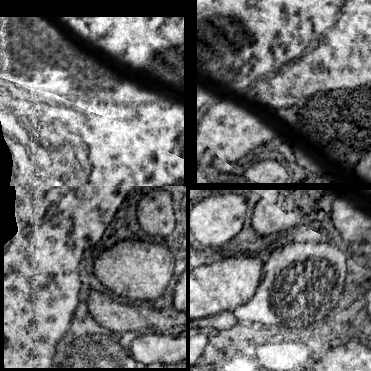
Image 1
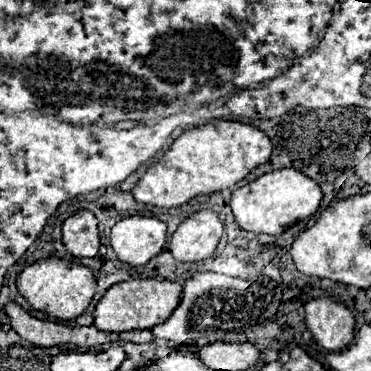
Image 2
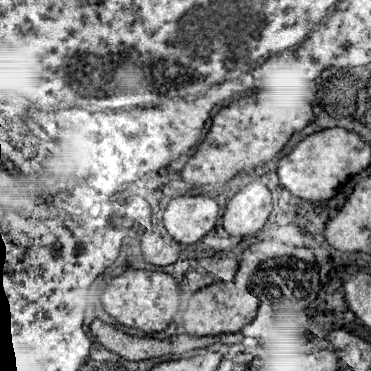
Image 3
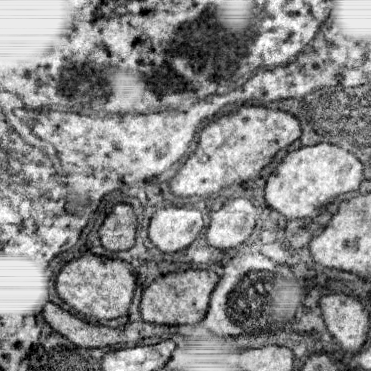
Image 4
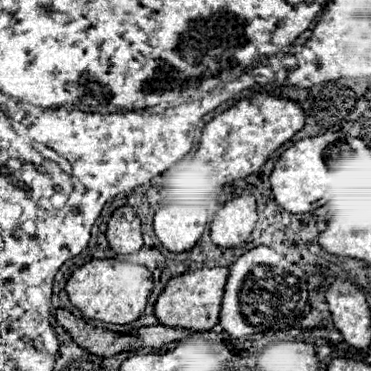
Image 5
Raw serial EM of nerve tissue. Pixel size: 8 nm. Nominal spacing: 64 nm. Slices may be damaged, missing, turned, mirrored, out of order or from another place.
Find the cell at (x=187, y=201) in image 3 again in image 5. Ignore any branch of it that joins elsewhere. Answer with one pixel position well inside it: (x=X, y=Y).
(x=177, y=227)

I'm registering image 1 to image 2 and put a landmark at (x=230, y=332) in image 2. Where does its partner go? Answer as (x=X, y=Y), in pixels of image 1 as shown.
(x=291, y=330)

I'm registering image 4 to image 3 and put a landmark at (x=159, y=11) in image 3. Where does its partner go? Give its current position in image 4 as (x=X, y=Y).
(x=153, y=22)

